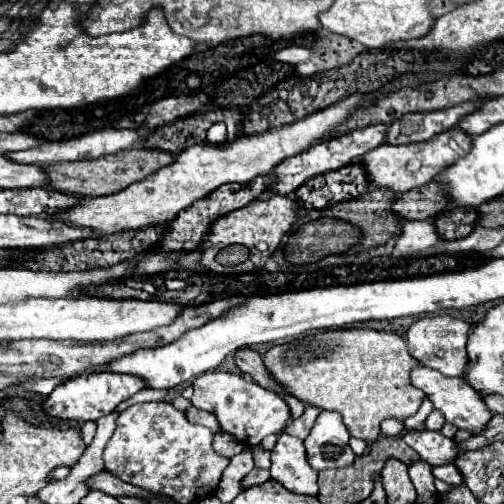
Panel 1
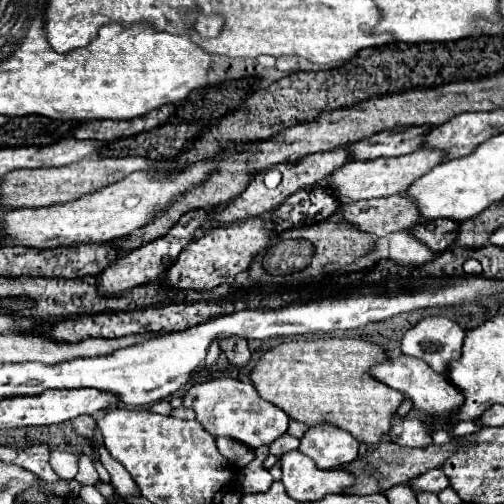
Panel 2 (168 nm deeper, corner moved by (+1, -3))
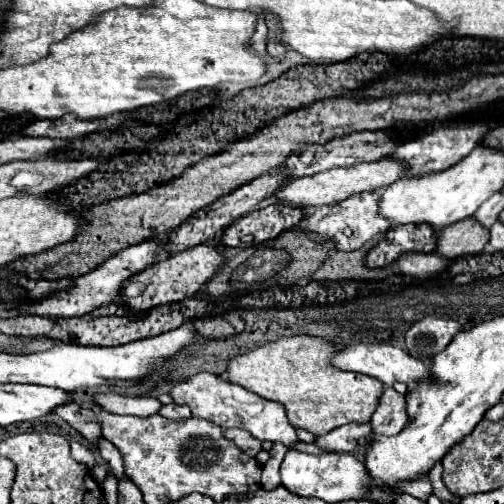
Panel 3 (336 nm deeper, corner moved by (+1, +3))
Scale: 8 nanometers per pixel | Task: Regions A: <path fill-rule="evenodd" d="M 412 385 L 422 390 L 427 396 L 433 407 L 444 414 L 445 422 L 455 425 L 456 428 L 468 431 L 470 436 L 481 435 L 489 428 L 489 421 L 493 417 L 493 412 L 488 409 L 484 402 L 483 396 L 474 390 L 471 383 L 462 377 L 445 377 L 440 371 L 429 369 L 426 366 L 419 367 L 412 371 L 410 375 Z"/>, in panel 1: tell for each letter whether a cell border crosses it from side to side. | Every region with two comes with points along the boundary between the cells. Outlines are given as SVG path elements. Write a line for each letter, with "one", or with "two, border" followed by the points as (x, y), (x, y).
A: one

